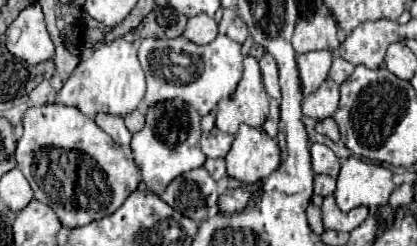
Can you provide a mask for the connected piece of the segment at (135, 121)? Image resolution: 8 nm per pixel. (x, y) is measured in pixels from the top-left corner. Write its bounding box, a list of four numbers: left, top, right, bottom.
[124,110,144,134]

